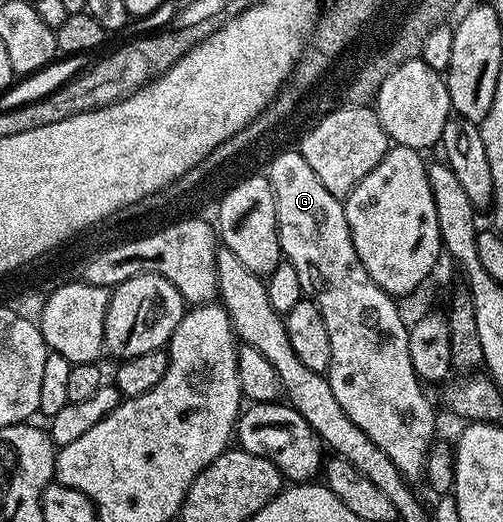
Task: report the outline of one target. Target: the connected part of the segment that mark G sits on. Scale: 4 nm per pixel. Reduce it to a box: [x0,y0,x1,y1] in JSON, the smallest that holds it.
[266,149,436,481]

